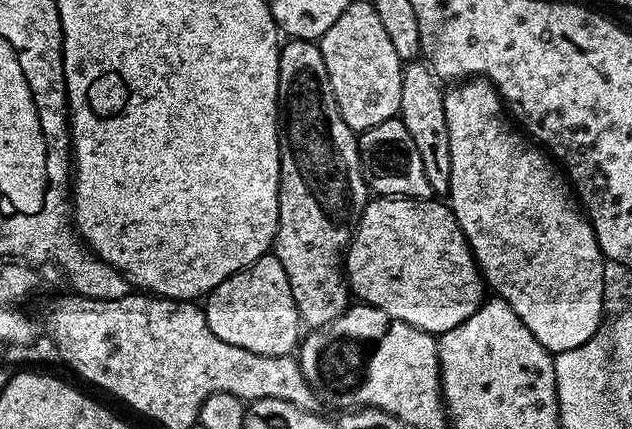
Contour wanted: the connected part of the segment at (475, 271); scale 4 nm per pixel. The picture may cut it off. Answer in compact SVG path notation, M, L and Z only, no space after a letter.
M404 196L369 199L343 262L348 287L357 301L382 310L391 319L433 334L454 330L454 326L466 322L486 299L480 267L472 256L464 231L458 226L458 218L447 203L439 204L436 200L439 199L408 200Z

